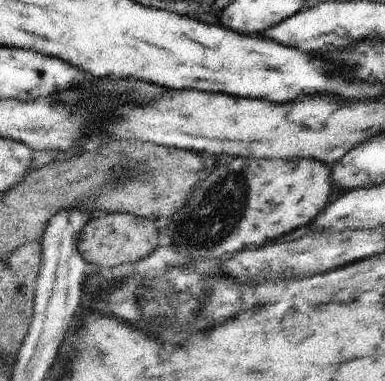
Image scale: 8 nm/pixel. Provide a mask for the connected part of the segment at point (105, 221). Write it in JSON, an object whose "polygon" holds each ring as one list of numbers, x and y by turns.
{"polygon":[[111,213,91,220,78,236,78,251,81,256,99,268,115,268,129,262,147,258,157,247,157,228,153,218,135,216,133,213]]}

